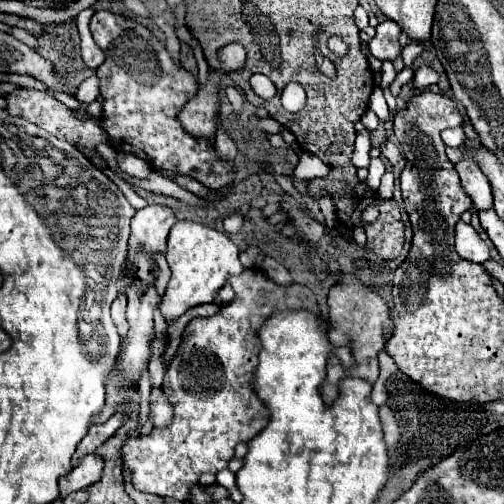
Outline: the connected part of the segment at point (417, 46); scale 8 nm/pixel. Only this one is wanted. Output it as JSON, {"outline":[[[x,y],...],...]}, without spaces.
{"outline":[[[411,41],[411,43],[403,49],[403,61],[405,61],[405,65],[413,65],[415,57],[417,57],[419,53],[423,53],[423,49],[425,49],[425,43]]]}

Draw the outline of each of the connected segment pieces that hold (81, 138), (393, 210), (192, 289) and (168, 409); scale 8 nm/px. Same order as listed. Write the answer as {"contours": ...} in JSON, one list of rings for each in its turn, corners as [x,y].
{"contours":[[[[18,87],[15,93],[9,93],[9,95],[7,95],[7,103],[9,103],[7,111],[9,111],[11,115],[23,117],[23,119],[27,119],[27,121],[39,125],[41,129],[45,129],[47,133],[55,135],[57,139],[69,141],[69,143],[73,143],[73,145],[75,145],[75,143],[83,145],[83,147],[87,149],[89,159],[91,159],[99,169],[105,169],[105,167],[107,167],[105,161],[101,161],[101,157],[95,153],[95,147],[97,147],[99,143],[107,143],[107,135],[105,135],[105,131],[103,131],[99,119],[87,119],[87,121],[77,119],[71,109],[67,109],[63,103],[59,103],[59,101],[48,92],[26,87]]],[[[379,201],[379,219],[363,225],[367,249],[381,259],[397,259],[405,243],[405,227],[397,201]]],[[[177,221],[175,227],[171,227],[167,239],[167,263],[171,267],[171,279],[159,305],[165,321],[177,319],[191,307],[213,303],[225,281],[231,275],[243,273],[237,245],[227,235],[193,221]]],[[[153,389],[151,391],[151,401],[149,401],[151,413],[149,419],[153,421],[155,427],[167,427],[173,419],[173,407],[167,399],[167,395],[163,393],[163,389]]]]}

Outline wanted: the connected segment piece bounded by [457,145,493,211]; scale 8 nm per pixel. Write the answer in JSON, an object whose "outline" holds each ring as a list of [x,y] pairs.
{"outline":[[[461,145],[461,151],[463,151],[463,161],[457,163],[457,173],[461,177],[463,191],[473,201],[475,211],[491,209],[493,193],[491,193],[491,185],[487,183],[487,177],[481,173],[477,163],[473,161],[473,151],[465,145]]]}

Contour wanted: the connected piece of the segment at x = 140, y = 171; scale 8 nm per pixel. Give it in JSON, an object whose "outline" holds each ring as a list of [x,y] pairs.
{"outline":[[[117,153],[117,165],[123,173],[129,173],[133,177],[147,177],[151,173],[151,167],[147,161],[129,153]]]}

